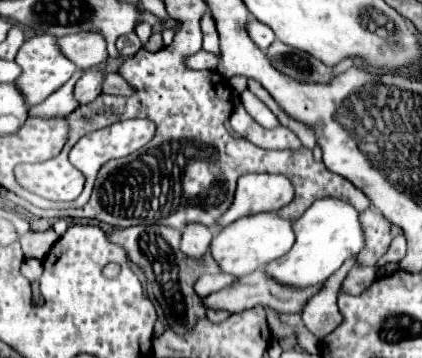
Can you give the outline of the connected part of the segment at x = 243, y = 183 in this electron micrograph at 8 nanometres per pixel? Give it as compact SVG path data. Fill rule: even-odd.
M245 174L237 182L237 192L231 208L219 220L221 226L251 216L257 212L279 210L295 196L291 182L281 174Z

